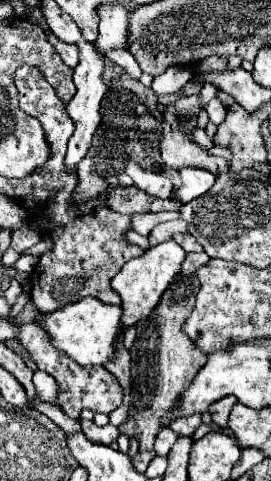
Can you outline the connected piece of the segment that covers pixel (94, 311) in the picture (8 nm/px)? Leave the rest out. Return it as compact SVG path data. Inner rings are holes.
M83 298L75 304L67 304L63 310L55 310L45 316L43 328L51 334L51 340L57 348L69 354L81 366L105 366L115 358L115 342L121 324L121 306L111 306L105 302L97 302L97 298Z

